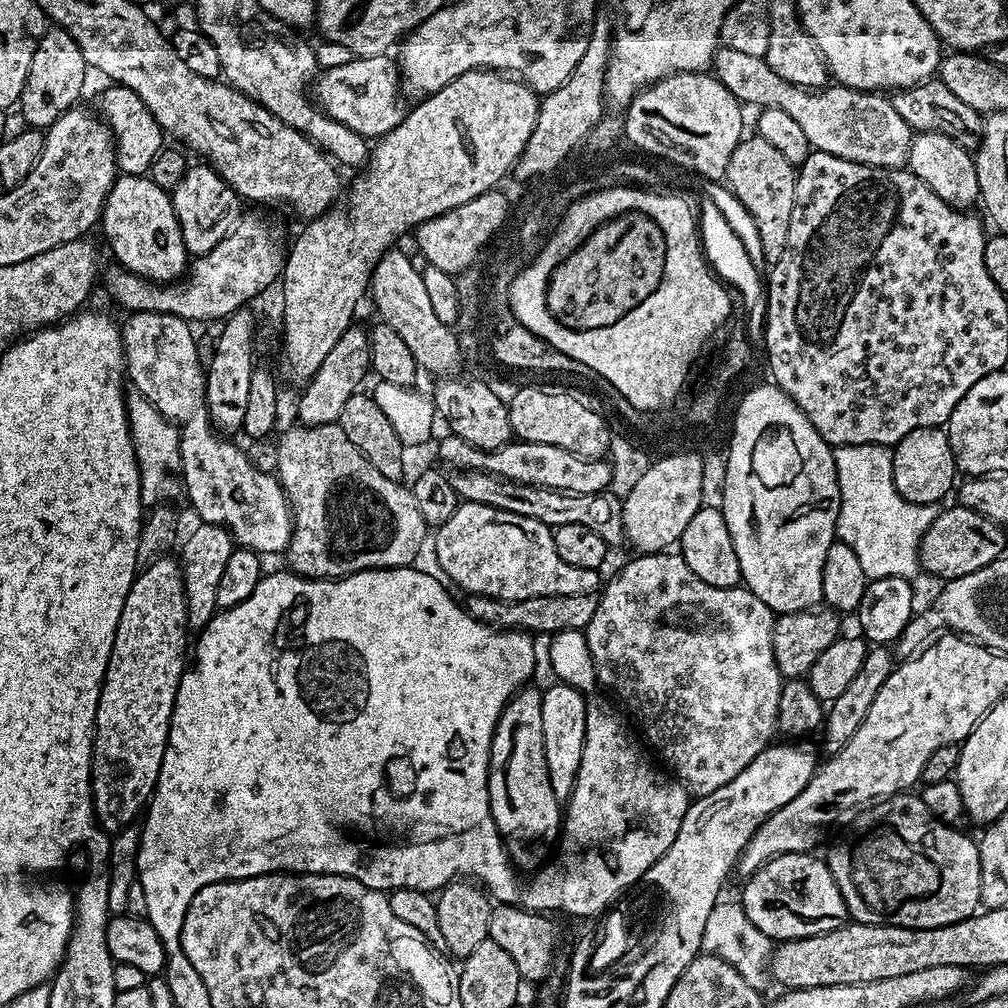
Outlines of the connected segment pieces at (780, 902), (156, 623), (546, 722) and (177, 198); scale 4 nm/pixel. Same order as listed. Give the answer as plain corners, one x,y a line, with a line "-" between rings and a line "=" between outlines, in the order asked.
791,852
766,862
744,883
742,903
746,918
774,942
801,940
826,934
849,923
848,907
827,863
816,854
=
165,554
153,560
132,581
118,618
118,630
98,698
96,734
92,741
92,805
97,825
101,829
104,827
108,834
135,825
152,798
162,770
164,748
168,745
168,727
172,721
178,686
186,671
184,651
190,648
188,635
184,576
180,572
179,559
=
552,682
542,692
542,746
546,746
546,770
550,770
550,786
554,786
554,794
562,802
567,802
572,796
578,766
582,766
587,705
585,693
569,684
=
194,163
187,169
176,188
170,192
174,214
182,230
182,242
189,257
195,258
214,250
226,234
230,234
242,215
242,201
236,191
207,163

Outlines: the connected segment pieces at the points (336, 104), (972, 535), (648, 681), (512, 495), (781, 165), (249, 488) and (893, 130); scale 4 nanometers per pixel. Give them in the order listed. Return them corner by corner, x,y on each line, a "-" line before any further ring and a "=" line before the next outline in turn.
387,55
374,58
348,58
345,64
336,64
329,72
321,71
314,81
316,107
321,108
330,118
334,118
334,122
350,126
350,130
365,138
379,138
394,130
394,126
398,126
404,120
406,103
404,104
405,97
402,95
402,81
397,61
388,59
392,58
=
953,506
953,508
946,509
945,512
944,509
937,511
934,522
928,527
920,543
920,567
925,573
928,571
932,576
941,576
941,581
944,582
962,578
962,574
974,574
974,570
982,570
982,566
1005,555
1004,536
1006,536
1005,529
972,508
=
675,551
650,552
636,554
633,557
633,560
609,584
607,581
603,585
596,601
594,618
590,618
586,629
590,654
594,658
596,679
603,687
605,684
613,692
611,695
623,705
627,715
635,721
638,728
638,723
640,723
639,731
642,736
642,731
644,731
645,736
643,739
645,741
648,739
656,747
657,754
673,768
671,771
674,773
675,779
685,785
693,797
699,798
718,790
718,786
726,786
726,782
738,778
738,774
742,774
742,770
746,770
746,766
750,766
750,762
754,762
754,758
758,758
760,751
773,743
775,736
772,735
777,735
778,698
784,680
774,662
774,646
772,645
774,613
772,608
766,606
766,602
762,602
762,598
754,595
749,588
743,586
719,588
710,586
710,582
702,582
702,578
698,578
698,574
694,574
694,570
690,570
690,566
686,566
683,556
=
456,470
451,473
452,485
459,494
461,501
469,504
485,504
498,510
506,510
510,514
522,514
526,518
534,518
538,522
551,526
553,529
567,524
587,526
594,530
598,538
605,540
609,546
624,544
624,523
621,497
615,496
612,490
595,492
594,494
574,494
573,492
555,492
542,486
530,486
522,482
507,480
485,472
465,472
=
758,134
741,139
740,144
730,154
730,162
724,171
724,180
729,191
737,196
742,206
750,212
758,228
759,241
768,266
778,262
790,238
790,213
794,210
794,190
796,189
797,165
786,162
786,158
775,146
770,146
766,138
=
133,312
128,317
128,320
123,321
121,327
121,336
124,344
124,363
126,365
126,376
130,381
131,387
142,393
158,411
172,421
173,424
179,428
180,432
180,448
181,448
181,472
182,488
186,493
188,492
188,500
192,503
194,511
200,515
199,519
205,524
220,524
228,529
233,541
241,548
249,548
254,553
265,554
264,552
280,552
283,553
287,549
290,538
292,537
292,509
288,507
288,495
284,493
284,488
280,485
280,481
276,479
271,472
260,472
259,468
252,465
247,458
245,449
239,444
231,444
231,439
225,438
221,433
217,432
212,427
210,418
208,417
208,407
204,401
204,373
206,371
205,365
202,363
202,356
200,360
200,352
196,349
196,340
191,330
193,328
189,321
178,318
177,315
162,314
161,312
=
723,46
713,56
712,70
743,105
784,110
805,131
815,151
879,168
904,168
908,163
914,133
909,124
902,122
891,99
881,93
862,92
837,84
817,90
800,87
779,77
764,58

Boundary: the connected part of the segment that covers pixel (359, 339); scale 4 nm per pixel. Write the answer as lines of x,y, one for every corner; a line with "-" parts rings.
353,326
347,328
338,338
338,342
326,354
322,366
314,373
311,380
303,385
304,393
296,404
296,416
301,425
309,424
334,424
337,423
346,406
348,399
358,391
364,380
364,375
369,375
372,363
370,362
370,342
368,341
369,329

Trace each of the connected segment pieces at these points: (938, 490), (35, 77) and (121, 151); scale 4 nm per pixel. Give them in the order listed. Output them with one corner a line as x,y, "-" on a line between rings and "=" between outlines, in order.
918,427
899,440
893,447
891,477
894,488
906,502
915,505
941,503
941,499
955,487
958,469
950,446
947,431
943,427
=
55,26
49,27
44,35
36,41
34,58
30,58
30,74
26,74
26,86
18,101
18,109
24,115
24,124
29,128
47,130
49,126
66,110
77,107
80,95
84,92
84,79
90,75
88,63
82,58
82,50
78,50
78,42
66,34
66,30
=
109,83
100,92
94,105
101,120
107,124
116,142
116,167
125,176
143,176
151,170
151,164
166,147
166,133
160,124
146,110
146,102
121,84

